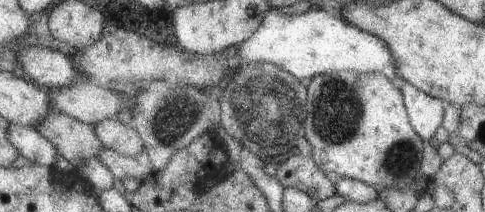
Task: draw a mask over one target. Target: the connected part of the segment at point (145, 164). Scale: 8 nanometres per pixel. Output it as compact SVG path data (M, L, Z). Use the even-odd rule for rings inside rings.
M103 147L96 153L96 158L104 166L107 166L114 179L118 180L126 175L133 177L135 182L140 183L145 175L153 171L151 162L144 150L134 156L122 156L112 149Z

